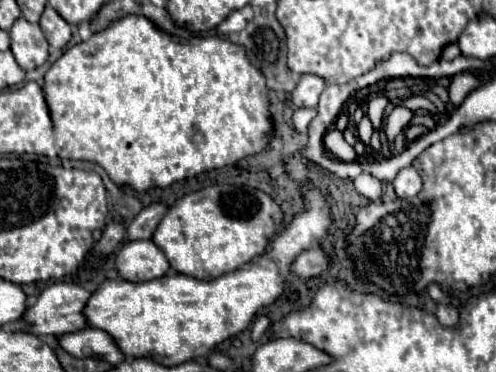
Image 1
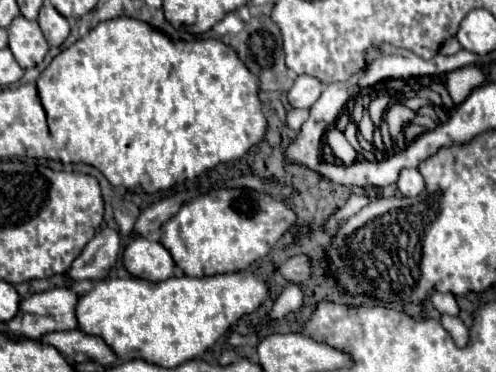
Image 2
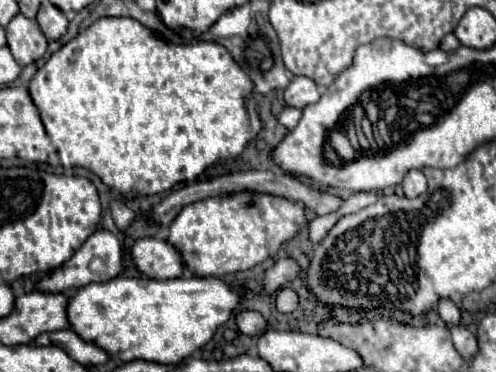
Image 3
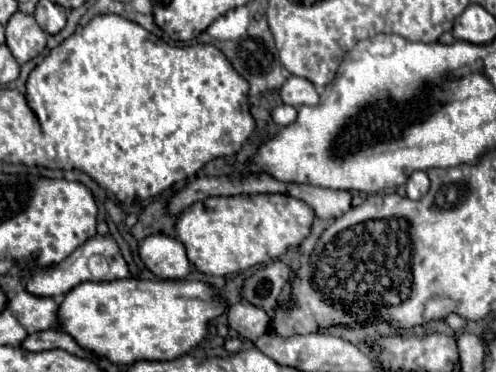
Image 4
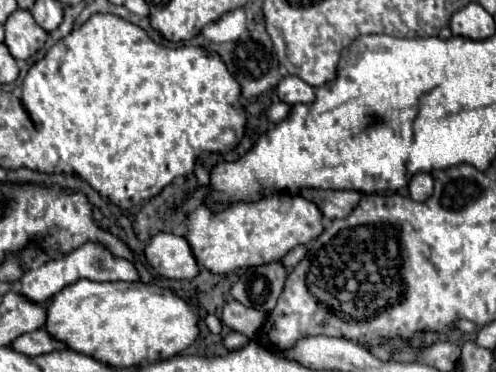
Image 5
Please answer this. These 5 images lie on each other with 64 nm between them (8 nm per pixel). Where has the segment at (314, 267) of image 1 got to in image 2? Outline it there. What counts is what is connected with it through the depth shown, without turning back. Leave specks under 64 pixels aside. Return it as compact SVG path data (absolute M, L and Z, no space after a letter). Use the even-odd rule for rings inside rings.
M302 254L302 256L292 256L292 258L288 258L288 260L284 260L278 268L276 268L276 272L274 272L274 276L282 276L284 280L288 280L288 282L294 282L294 284L298 284L298 282L304 282L306 278L308 278L308 274L310 274L310 260Z

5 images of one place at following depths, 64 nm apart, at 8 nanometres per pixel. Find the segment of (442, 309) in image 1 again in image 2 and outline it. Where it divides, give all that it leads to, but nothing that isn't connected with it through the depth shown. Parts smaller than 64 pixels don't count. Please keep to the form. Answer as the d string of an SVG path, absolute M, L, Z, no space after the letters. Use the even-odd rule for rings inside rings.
M442 316L442 326L448 330L448 334L452 336L454 344L458 348L466 348L470 344L470 332L468 328L462 324L460 318L452 318L452 316Z

